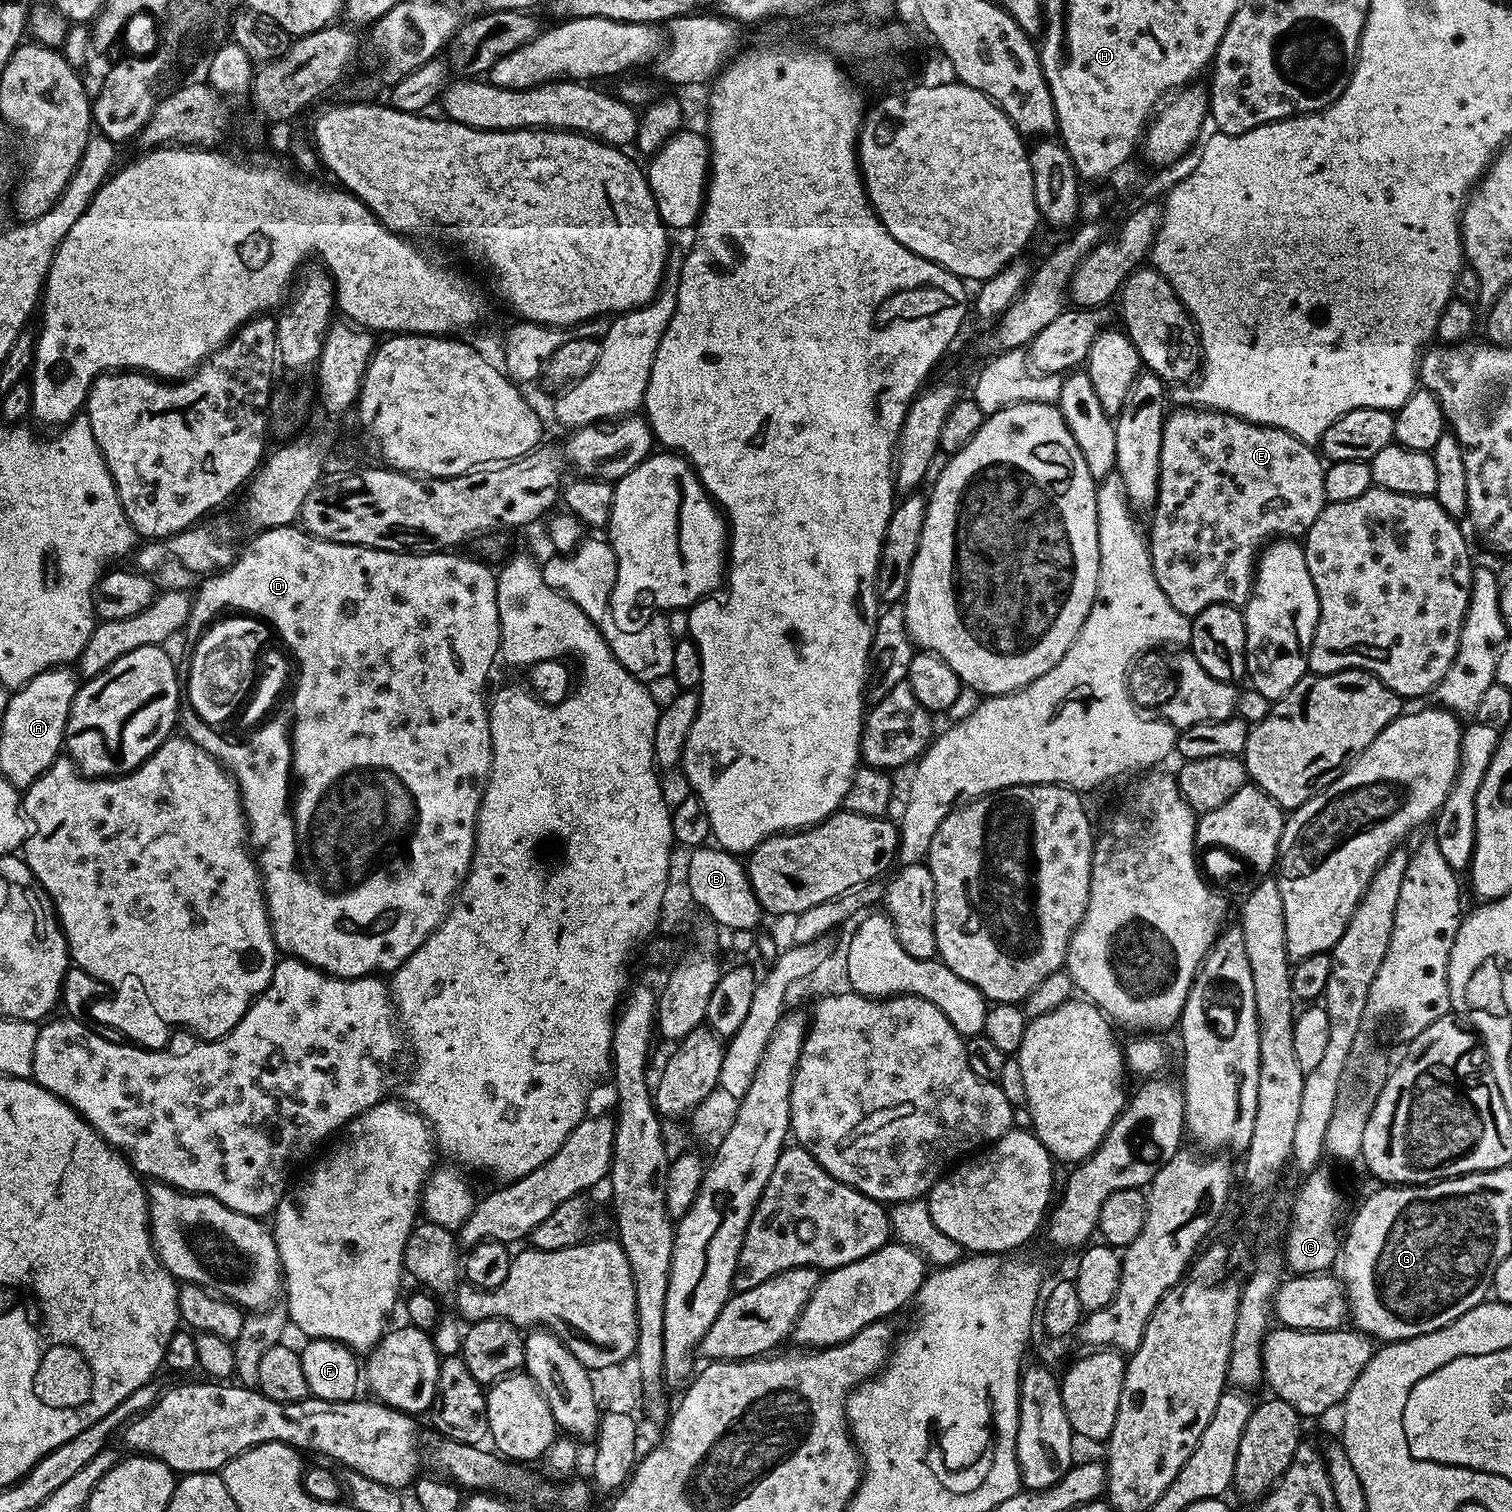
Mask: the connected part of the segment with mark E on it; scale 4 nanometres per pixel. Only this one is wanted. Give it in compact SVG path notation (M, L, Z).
M1180 406L1177 412L1167 413L1162 430L1162 454L1160 455L1160 481L1156 495L1156 507L1150 513L1152 529L1147 529L1148 552L1152 555L1152 569L1156 585L1170 598L1170 606L1189 618L1196 616L1211 604L1235 604L1244 606L1252 593L1252 581L1256 571L1258 553L1266 542L1273 538L1300 538L1314 526L1314 518L1324 508L1324 469L1325 461L1315 447L1302 442L1294 434L1281 428L1271 428L1265 424L1255 424L1240 416L1231 416L1229 412L1218 412L1215 408L1199 406Z

